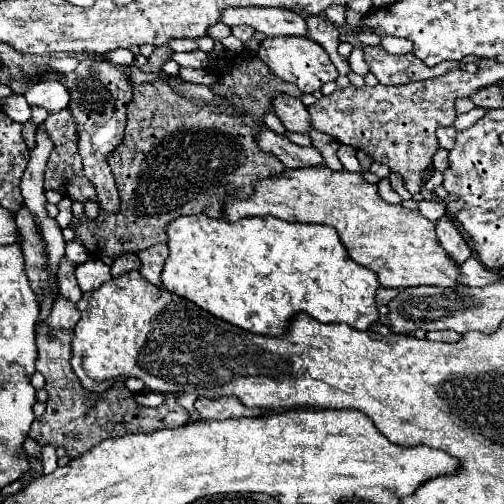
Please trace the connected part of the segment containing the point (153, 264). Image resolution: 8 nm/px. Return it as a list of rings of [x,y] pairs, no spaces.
[[[158,243],[158,245],[152,245],[152,247],[136,253],[138,259],[140,259],[140,263],[142,263],[140,273],[142,273],[150,283],[154,283],[154,285],[158,285],[158,287],[162,285],[162,283],[160,283],[160,273],[162,273],[162,265],[164,265],[164,261],[166,261],[166,251],[168,251],[168,247],[166,247],[164,243]]]

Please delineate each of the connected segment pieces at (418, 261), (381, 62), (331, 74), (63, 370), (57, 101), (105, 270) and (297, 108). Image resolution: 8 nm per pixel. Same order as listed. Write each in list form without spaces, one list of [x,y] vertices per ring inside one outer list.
[[[324,165],[302,171],[286,169],[282,175],[276,175],[276,179],[256,181],[254,195],[250,199],[226,199],[228,221],[262,215],[274,215],[284,221],[336,227],[350,257],[356,263],[372,269],[382,287],[462,285],[460,265],[446,255],[442,245],[438,245],[434,223],[420,211],[386,203],[378,193],[378,185],[364,181],[360,173],[350,173],[346,169],[332,171]]]
[[[382,45],[364,47],[364,61],[368,63],[370,71],[382,85],[402,85],[410,81],[422,81],[462,67],[462,61],[444,61],[442,65],[428,67],[414,53],[392,55]]]
[[[266,37],[260,45],[258,57],[268,65],[274,77],[298,85],[302,93],[312,93],[320,89],[326,81],[334,81],[338,77],[338,71],[334,63],[328,59],[328,53],[308,37]]]
[[[36,327],[36,345],[38,345],[38,361],[36,371],[46,379],[46,411],[40,419],[34,419],[30,427],[30,437],[38,443],[52,443],[54,447],[64,447],[68,455],[74,459],[94,447],[104,439],[122,437],[126,433],[150,433],[166,427],[180,427],[188,423],[188,411],[176,403],[176,397],[166,397],[166,401],[156,409],[146,409],[134,401],[134,395],[124,387],[122,381],[116,381],[110,391],[92,393],[84,391],[82,383],[78,381],[76,373],[70,367],[70,341],[72,331],[58,333],[46,331],[46,327]]]
[[[40,81],[26,93],[26,101],[32,107],[36,105],[36,107],[44,107],[48,113],[58,113],[68,107],[70,95],[66,87],[62,87],[62,83],[58,81]]]
[[[88,259],[86,263],[78,265],[74,271],[78,285],[82,291],[96,291],[100,285],[112,279],[110,267],[104,265],[100,259]]]
[[[278,95],[274,99],[274,113],[278,115],[278,119],[284,123],[284,127],[292,133],[308,133],[312,129],[310,123],[310,113],[308,109],[302,105],[300,99],[292,99],[288,95]]]

